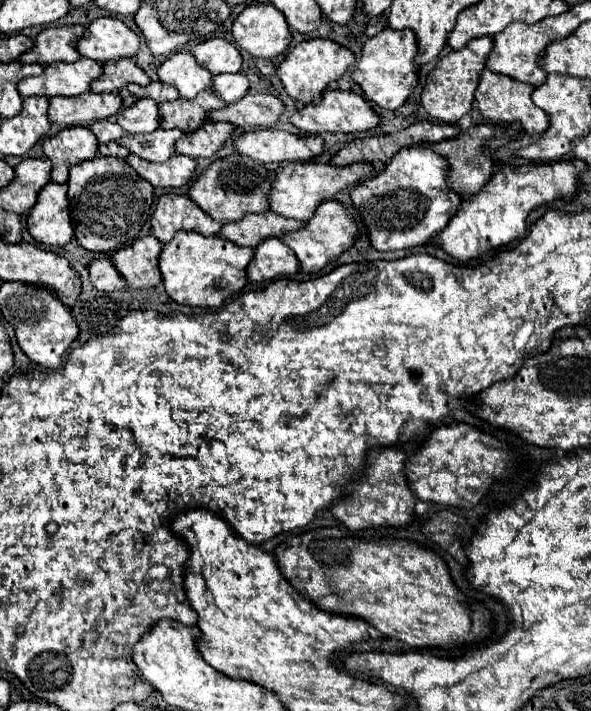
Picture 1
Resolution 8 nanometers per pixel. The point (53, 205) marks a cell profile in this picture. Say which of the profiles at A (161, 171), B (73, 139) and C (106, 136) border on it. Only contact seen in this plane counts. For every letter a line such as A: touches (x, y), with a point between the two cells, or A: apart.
A: apart
B: touches (57, 183)
C: apart

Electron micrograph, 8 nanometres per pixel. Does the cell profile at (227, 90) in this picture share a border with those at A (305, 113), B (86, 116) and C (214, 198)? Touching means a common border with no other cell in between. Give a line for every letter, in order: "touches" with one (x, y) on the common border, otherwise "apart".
A: apart
B: apart
C: apart

